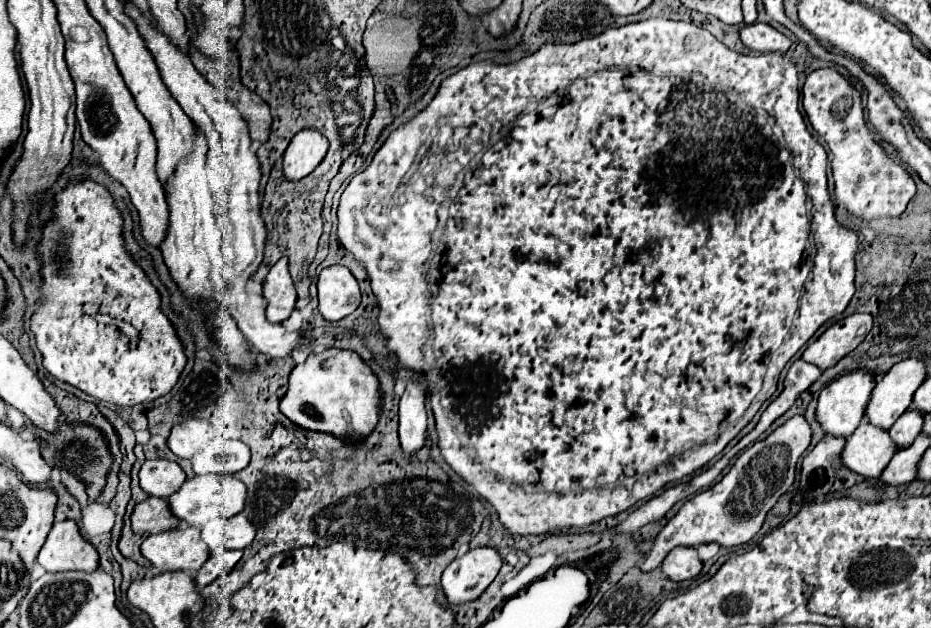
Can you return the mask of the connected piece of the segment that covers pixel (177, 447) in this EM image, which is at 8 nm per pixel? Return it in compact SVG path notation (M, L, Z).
M187 420L175 424L171 428L171 436L167 440L169 450L179 458L191 458L197 450L201 450L209 442L211 424L207 420Z

